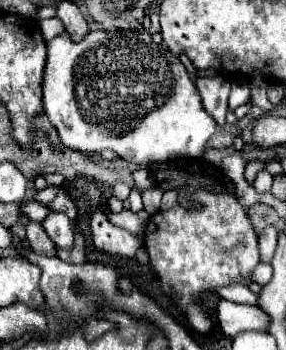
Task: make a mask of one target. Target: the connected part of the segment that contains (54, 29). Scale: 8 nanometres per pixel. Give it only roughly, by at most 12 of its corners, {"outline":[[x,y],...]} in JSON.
{"outline":[[48,18],[40,22],[44,40],[52,40],[64,32],[60,18]]}

